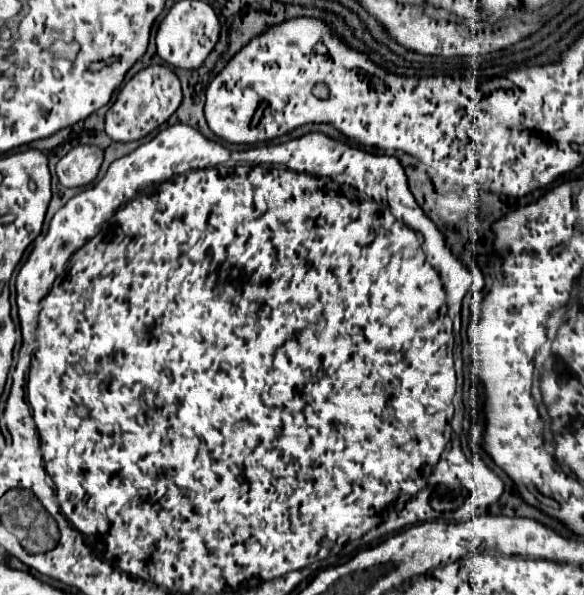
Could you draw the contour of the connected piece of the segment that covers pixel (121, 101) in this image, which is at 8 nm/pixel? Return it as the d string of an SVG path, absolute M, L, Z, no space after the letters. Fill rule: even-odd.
M150 65L120 89L114 105L106 113L106 133L110 135L110 139L120 143L142 139L162 123L166 123L178 109L182 99L181 83L174 71L164 65Z

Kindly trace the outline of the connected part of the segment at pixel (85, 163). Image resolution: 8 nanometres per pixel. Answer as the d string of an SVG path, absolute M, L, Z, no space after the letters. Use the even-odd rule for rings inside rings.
M78 145L58 161L56 175L64 187L84 187L96 179L102 157L100 147Z

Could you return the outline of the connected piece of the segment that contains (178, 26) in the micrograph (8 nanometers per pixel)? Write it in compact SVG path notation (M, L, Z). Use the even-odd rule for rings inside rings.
M178 1L172 5L168 15L162 19L156 31L158 55L172 67L198 69L208 53L214 49L221 31L220 21L212 7L202 1Z

